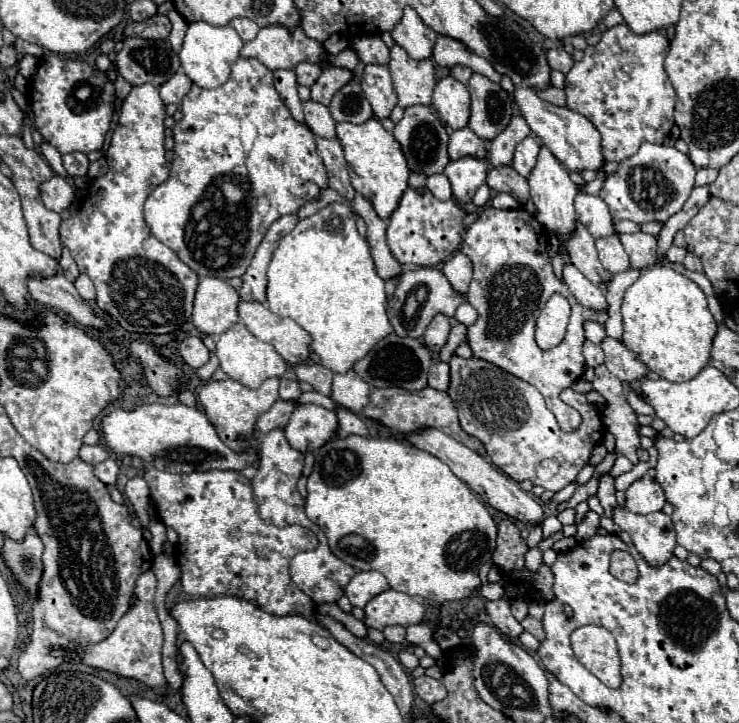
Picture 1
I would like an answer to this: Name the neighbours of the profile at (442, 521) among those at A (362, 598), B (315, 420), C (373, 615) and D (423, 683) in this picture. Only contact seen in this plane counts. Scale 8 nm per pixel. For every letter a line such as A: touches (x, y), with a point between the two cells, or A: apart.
A: touches (377, 571)
B: touches (323, 444)
C: touches (406, 593)
D: apart

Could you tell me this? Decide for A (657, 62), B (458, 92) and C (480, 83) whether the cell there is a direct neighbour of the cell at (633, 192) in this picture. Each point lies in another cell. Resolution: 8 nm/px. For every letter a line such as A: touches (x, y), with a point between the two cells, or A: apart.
A: touches (639, 148)
B: apart
C: apart

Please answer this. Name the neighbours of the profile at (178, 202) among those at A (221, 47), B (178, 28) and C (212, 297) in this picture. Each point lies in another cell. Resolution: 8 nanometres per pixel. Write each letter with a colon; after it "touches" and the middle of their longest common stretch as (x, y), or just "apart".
A: touches (222, 83)
B: apart
C: touches (215, 277)

